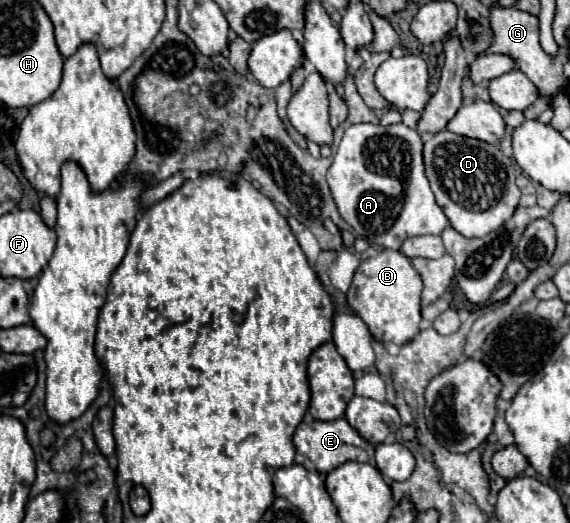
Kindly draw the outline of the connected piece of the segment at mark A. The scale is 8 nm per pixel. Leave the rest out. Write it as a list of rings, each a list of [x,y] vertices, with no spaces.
[[[361,123],[345,129],[343,139],[337,147],[337,153],[333,155],[333,163],[327,171],[327,183],[331,187],[331,195],[335,199],[335,205],[341,217],[355,229],[357,235],[361,235],[371,245],[397,251],[403,239],[407,237],[439,235],[447,227],[447,217],[435,203],[429,181],[423,173],[421,151],[423,151],[423,141],[419,133],[415,129],[405,127],[403,123],[389,125],[389,127]]]

